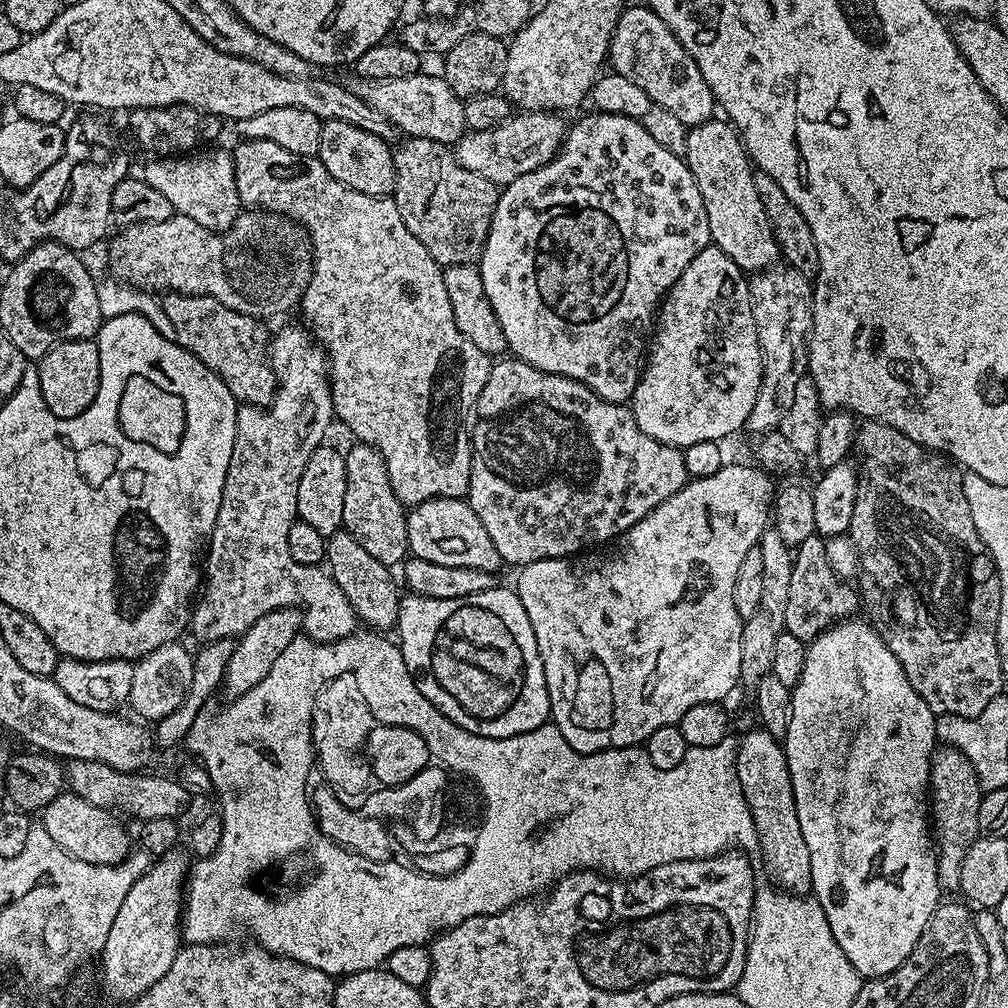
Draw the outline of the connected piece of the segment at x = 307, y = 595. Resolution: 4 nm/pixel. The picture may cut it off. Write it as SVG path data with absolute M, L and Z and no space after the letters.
M286 326L280 329L269 341L269 364L275 371L277 383L275 398L266 407L241 405L236 411L234 454L230 458L230 466L226 470L226 486L222 486L222 506L218 506L218 518L214 522L214 530L206 545L206 559L202 564L202 591L190 612L190 632L193 632L200 639L198 640L200 642L239 637L248 631L251 624L258 622L258 618L262 618L262 614L270 614L279 608L295 608L297 606L302 609L302 632L307 639L321 642L341 640L353 635L358 628L354 606L350 606L346 594L342 594L342 590L336 585L331 575L323 567L302 566L298 562L294 562L294 558L290 558L290 550L286 546L286 534L290 534L292 521L297 519L296 499L298 498L298 482L302 478L302 470L306 470L306 462L310 462L310 454L314 454L314 450L325 443L328 426L335 417L331 379L327 374L327 356L325 356L321 346L313 339L311 333L305 327L298 326Z

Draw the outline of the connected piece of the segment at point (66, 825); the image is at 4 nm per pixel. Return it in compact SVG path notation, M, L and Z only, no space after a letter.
M63 792L52 799L40 812L40 824L50 838L72 857L92 865L117 865L132 850L130 838L109 809L94 806L73 792Z

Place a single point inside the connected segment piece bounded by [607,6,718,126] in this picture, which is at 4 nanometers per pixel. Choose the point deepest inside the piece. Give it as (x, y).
(643, 49)

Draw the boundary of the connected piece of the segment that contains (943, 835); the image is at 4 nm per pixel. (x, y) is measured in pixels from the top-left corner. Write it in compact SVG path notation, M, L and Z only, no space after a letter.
M941 747L932 754L930 770L930 824L934 829L934 844L938 849L936 865L938 866L938 882L945 893L955 893L962 882L962 858L966 858L966 850L981 835L978 826L978 806L982 789L974 774L974 766L957 748Z

